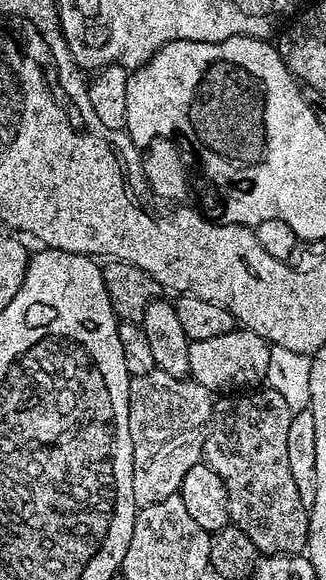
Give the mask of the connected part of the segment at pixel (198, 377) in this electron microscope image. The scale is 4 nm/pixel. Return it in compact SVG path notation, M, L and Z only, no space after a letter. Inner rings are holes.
M242 328L225 332L225 336L213 336L213 340L197 340L191 342L189 348L190 377L212 392L239 392L244 388L255 388L266 379L270 351L271 346L264 338Z

